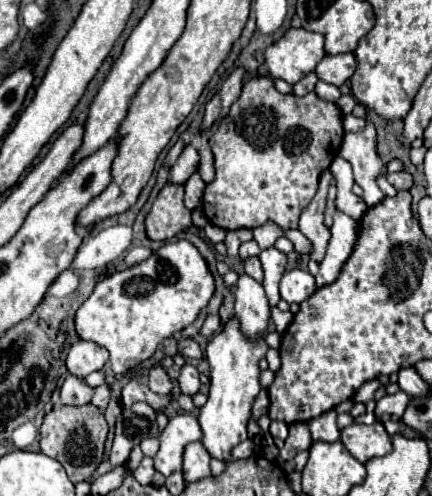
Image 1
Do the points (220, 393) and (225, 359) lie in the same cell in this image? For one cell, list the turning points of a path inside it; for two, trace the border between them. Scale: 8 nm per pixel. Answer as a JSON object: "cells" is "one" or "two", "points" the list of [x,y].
{"cells":"one","points":[[219,376]]}

